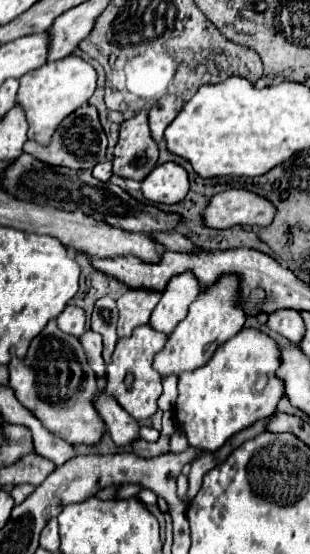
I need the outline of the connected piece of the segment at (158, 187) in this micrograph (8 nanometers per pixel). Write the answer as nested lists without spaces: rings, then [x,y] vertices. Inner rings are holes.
[[[176,162],[156,166],[142,180],[142,196],[156,204],[178,204],[188,194],[188,174]]]

